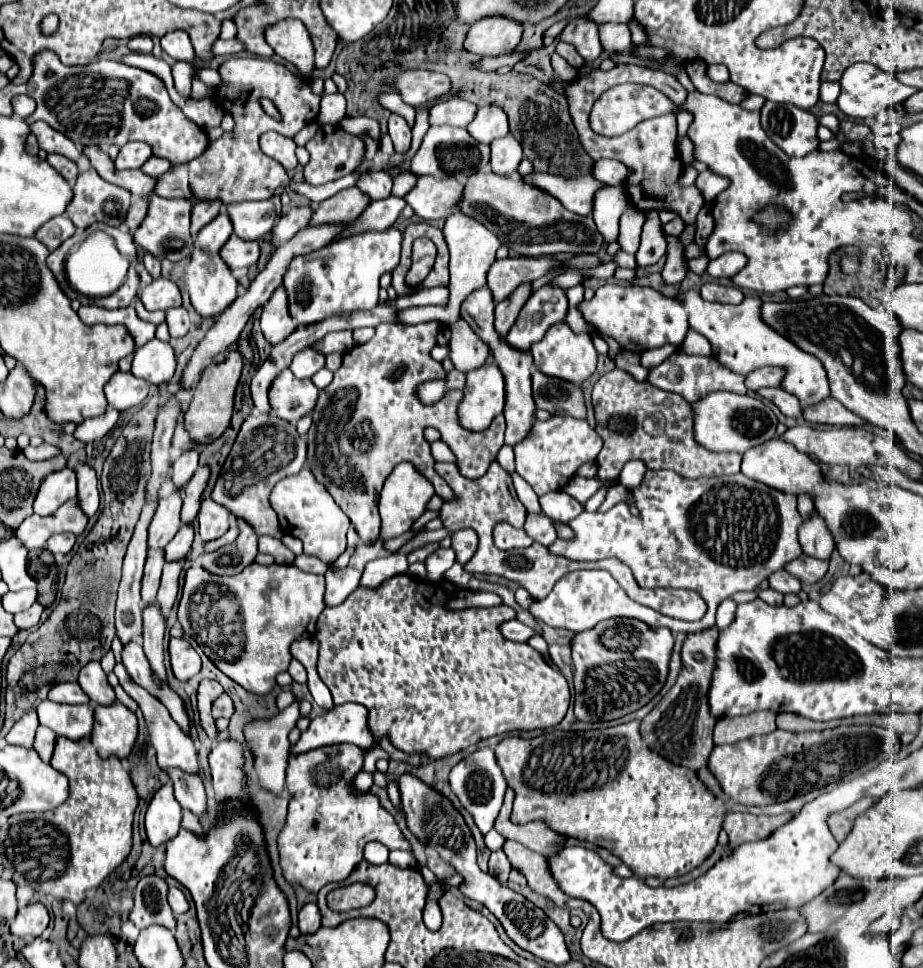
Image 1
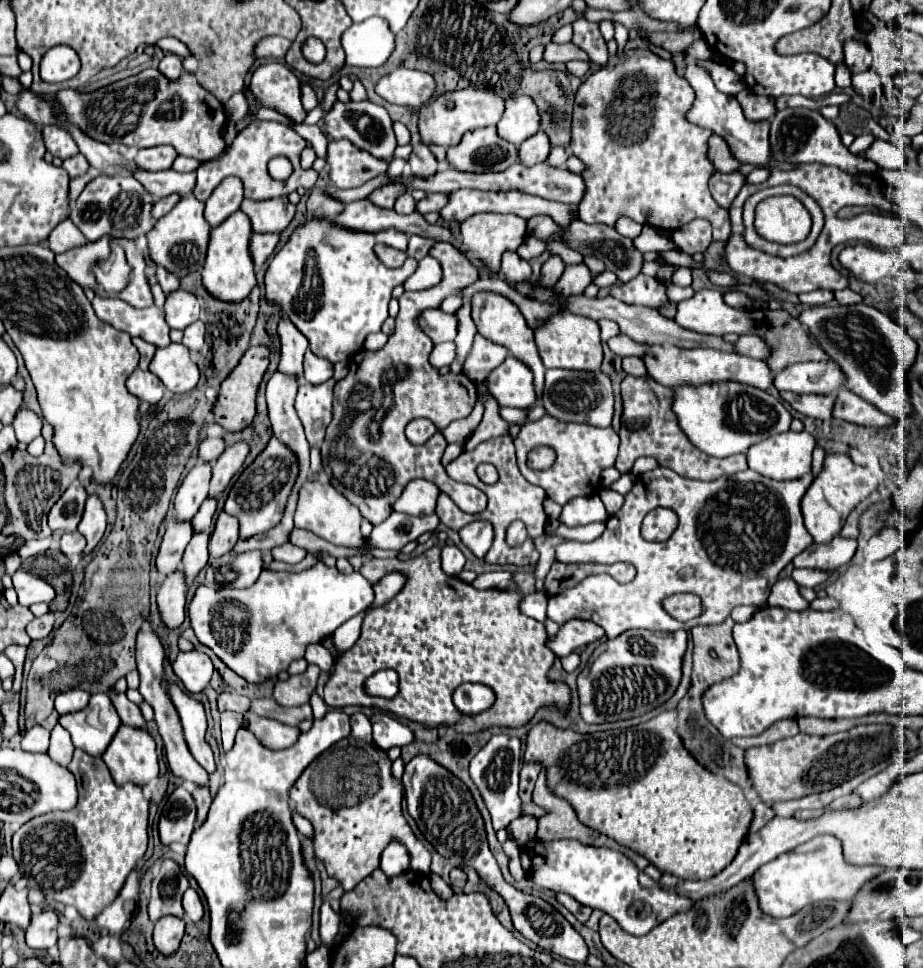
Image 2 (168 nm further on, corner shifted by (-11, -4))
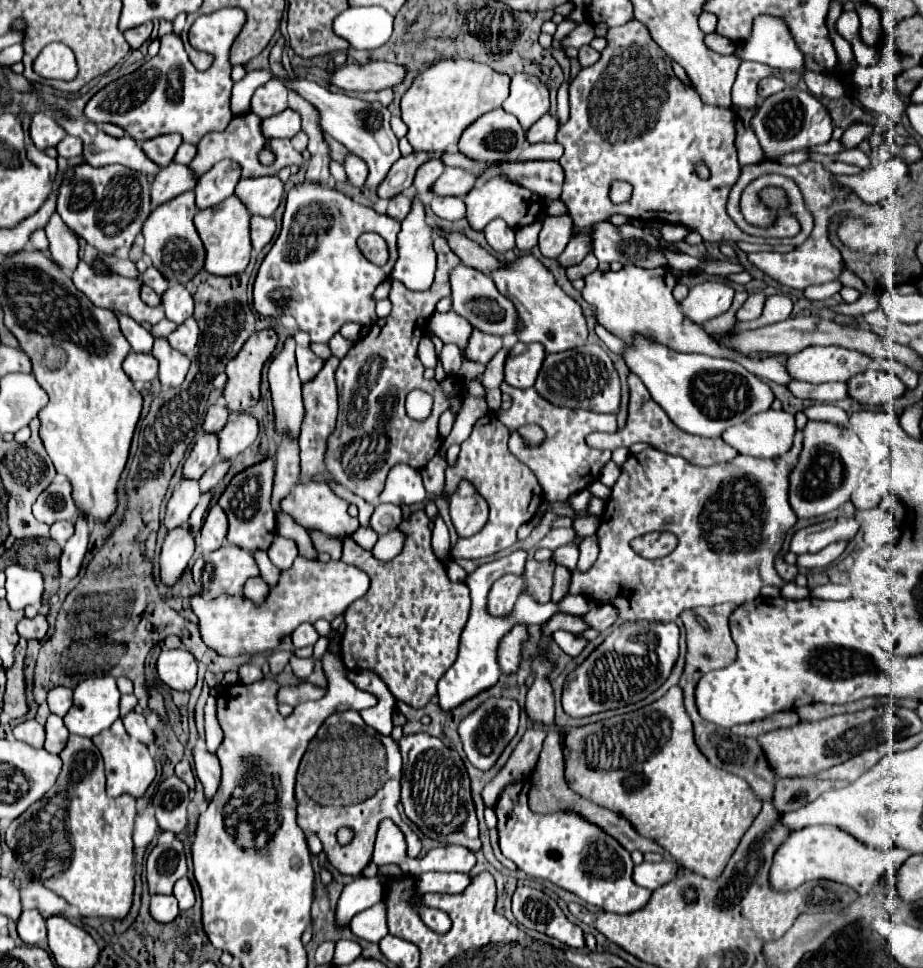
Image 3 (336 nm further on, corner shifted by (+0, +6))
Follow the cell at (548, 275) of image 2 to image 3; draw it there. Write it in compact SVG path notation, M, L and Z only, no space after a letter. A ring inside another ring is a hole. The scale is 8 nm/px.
M570 215L562 217L546 217L542 223L538 247L544 257L556 259L572 237L572 219Z

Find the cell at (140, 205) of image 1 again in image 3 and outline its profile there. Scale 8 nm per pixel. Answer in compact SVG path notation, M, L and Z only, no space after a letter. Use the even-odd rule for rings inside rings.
M170 163L168 167L160 169L160 173L154 179L152 185L152 207L158 207L170 199L174 199L176 195L194 189L196 185L196 177L192 175L192 171L186 165L178 165L178 163Z

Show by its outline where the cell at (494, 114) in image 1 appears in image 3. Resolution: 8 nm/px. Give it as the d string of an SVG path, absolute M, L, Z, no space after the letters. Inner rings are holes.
M524 73L512 77L510 95L504 101L502 109L506 113L512 113L524 129L528 129L544 113L548 113L548 107L550 107L548 89L538 77Z

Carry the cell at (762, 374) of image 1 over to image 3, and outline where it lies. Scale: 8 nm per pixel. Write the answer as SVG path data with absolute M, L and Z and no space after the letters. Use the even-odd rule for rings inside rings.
M812 347L802 349L796 355L788 355L784 365L792 379L806 383L828 383L828 381L848 381L856 373L866 371L870 357L840 349L840 347Z

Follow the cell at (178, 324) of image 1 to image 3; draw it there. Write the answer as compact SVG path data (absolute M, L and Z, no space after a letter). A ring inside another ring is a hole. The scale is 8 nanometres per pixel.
M190 317L188 321L180 323L180 325L176 327L176 331L172 331L172 333L168 335L168 341L170 341L170 345L172 345L174 349L182 351L184 355L190 355L192 349L196 347L196 343L198 343L198 333L200 333L200 331L198 331L198 325L196 325L194 317Z

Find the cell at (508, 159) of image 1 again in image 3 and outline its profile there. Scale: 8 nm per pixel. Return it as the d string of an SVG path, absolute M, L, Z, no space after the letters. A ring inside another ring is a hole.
M542 115L526 133L528 133L528 143L540 143L540 141L554 141L558 131L558 121L552 115Z

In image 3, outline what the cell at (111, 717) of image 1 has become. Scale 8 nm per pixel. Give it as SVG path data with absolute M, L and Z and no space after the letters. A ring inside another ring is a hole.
M114 721L110 729L98 733L92 743L100 749L102 757L104 757L104 767L106 767L106 793L110 797L118 797L122 793L130 793L134 797L142 797L144 791L148 789L148 785L152 783L152 779L156 777L156 767L154 767L154 759L148 753L146 745L140 745L140 741L132 741L132 737L128 737L122 721Z

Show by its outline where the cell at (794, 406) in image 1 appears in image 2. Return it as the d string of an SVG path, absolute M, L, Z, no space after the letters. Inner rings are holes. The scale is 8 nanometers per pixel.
M781 393L781 397L799 413L813 417L813 419L831 419L835 395L795 395L795 393Z

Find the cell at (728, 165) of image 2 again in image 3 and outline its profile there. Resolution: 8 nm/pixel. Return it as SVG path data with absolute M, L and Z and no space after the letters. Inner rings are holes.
M732 105L732 111L736 115L734 119L734 127L736 127L736 151L738 151L738 163L740 165L748 165L748 163L760 163L764 157L760 153L760 145L758 139L752 131L752 117L758 111L758 105L752 109L738 109L736 105Z

